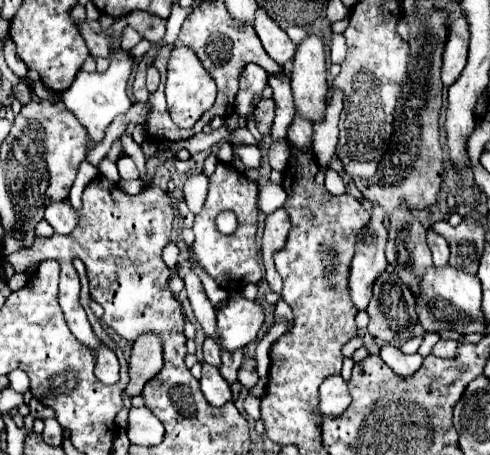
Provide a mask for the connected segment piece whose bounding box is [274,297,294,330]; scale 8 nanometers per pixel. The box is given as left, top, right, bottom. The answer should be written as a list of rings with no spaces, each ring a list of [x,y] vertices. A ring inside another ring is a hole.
[[[280,297],[278,303],[276,304],[275,307],[275,312],[274,312],[275,318],[277,317],[283,317],[289,321],[289,330],[293,326],[293,320],[294,320],[294,315],[292,314],[292,309],[282,298]]]

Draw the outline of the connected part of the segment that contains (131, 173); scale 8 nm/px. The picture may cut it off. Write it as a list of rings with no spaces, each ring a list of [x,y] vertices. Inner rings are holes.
[[[120,156],[116,166],[118,166],[118,172],[120,172],[122,180],[136,180],[138,178],[138,168],[136,168],[136,164],[130,156]]]

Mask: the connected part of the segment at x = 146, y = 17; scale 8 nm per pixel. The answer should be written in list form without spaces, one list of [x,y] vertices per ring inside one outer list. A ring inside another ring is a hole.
[[[134,10],[128,14],[128,22],[132,24],[134,30],[138,30],[138,34],[142,38],[150,42],[158,43],[164,38],[166,20],[154,16],[154,14],[148,14],[144,10]]]

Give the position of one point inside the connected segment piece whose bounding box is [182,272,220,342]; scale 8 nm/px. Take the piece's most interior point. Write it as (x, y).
(204, 311)

